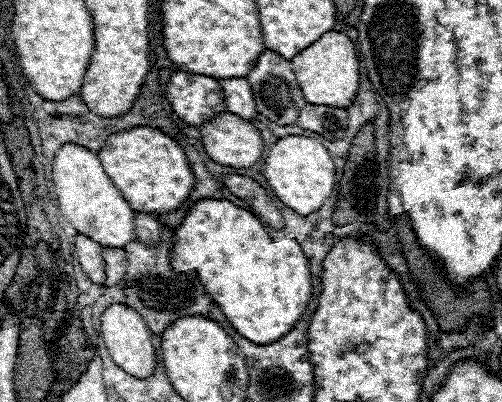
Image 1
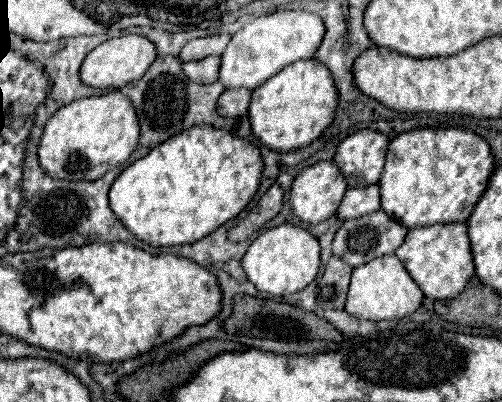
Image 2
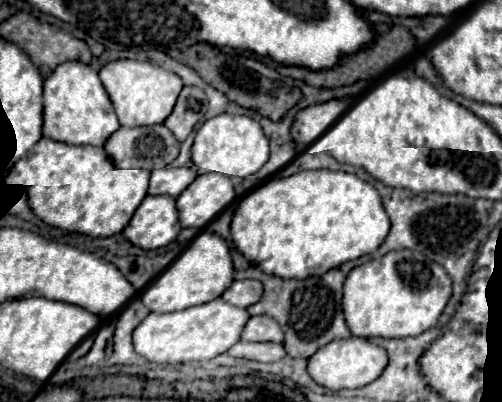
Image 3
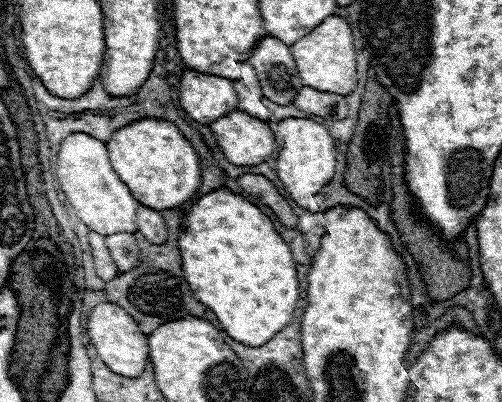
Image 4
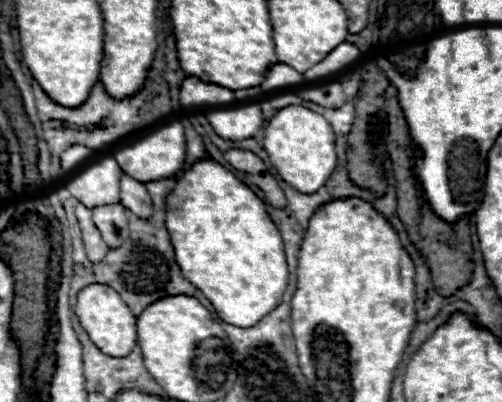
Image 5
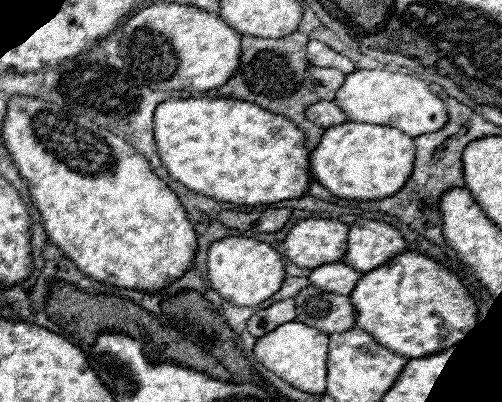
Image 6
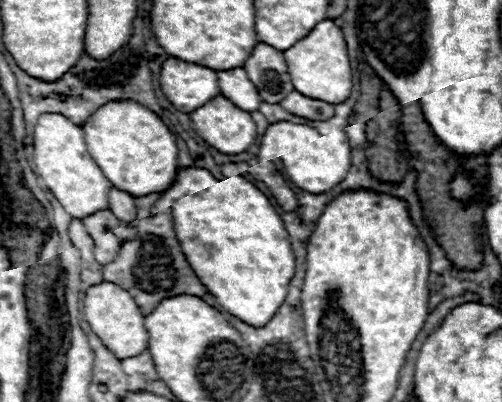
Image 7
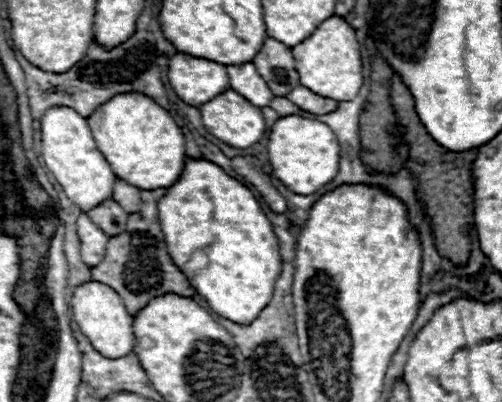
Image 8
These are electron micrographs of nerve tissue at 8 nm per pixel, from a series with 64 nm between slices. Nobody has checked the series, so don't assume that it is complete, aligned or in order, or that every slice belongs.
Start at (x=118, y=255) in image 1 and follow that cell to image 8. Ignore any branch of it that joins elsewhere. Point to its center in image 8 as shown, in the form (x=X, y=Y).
(x=110, y=217)

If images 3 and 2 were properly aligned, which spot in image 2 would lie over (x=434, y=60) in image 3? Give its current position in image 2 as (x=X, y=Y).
(x=79, y=379)

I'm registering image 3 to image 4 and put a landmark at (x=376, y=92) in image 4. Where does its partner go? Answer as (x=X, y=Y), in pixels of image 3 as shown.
(x=186, y=56)

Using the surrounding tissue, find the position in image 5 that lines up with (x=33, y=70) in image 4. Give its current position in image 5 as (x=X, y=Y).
(x=33, y=76)

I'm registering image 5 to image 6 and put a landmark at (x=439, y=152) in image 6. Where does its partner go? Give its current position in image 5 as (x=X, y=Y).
(x=94, y=121)

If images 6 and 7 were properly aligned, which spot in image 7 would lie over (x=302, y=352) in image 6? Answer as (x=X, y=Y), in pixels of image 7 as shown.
(x=315, y=63)

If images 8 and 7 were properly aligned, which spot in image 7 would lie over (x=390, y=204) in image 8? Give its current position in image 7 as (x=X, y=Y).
(x=400, y=201)

